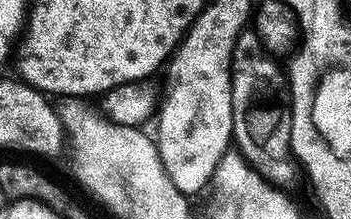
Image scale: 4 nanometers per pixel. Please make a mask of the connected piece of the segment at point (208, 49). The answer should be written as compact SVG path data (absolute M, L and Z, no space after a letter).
M221 21L221 45L215 39L209 39L211 43L199 41L199 37L207 37L207 35L192 35L191 32L186 31L185 38L181 40L172 56L173 75L177 80L174 81L166 101L164 98L159 114L156 116L155 142L167 174L185 196L193 197L196 191L201 191L204 187L206 190L210 186L216 167L221 165L225 159L223 158L225 150L231 147L233 138L233 76L231 74L233 46L246 27L246 23L237 25L233 21Z

